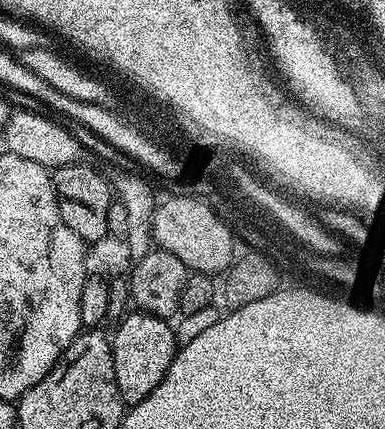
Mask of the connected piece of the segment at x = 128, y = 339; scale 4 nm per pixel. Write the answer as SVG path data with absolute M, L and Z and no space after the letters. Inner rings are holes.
M129 311L116 322L114 333L111 333L113 346L113 362L115 363L115 383L119 387L119 395L126 406L139 404L167 375L173 357L179 348L174 326L166 318L142 311Z

